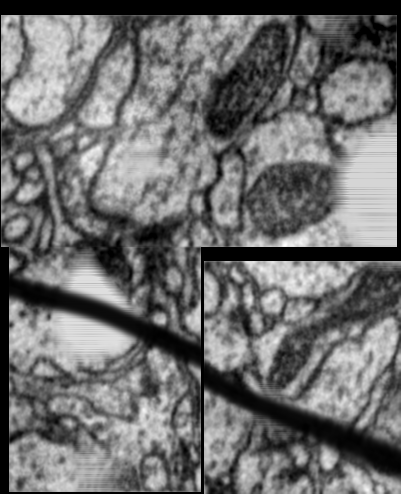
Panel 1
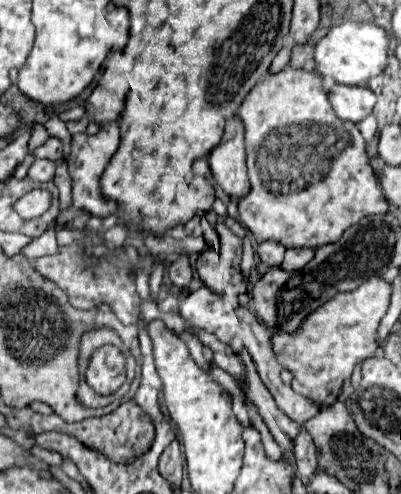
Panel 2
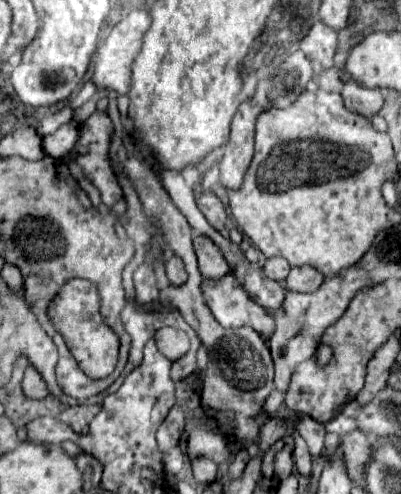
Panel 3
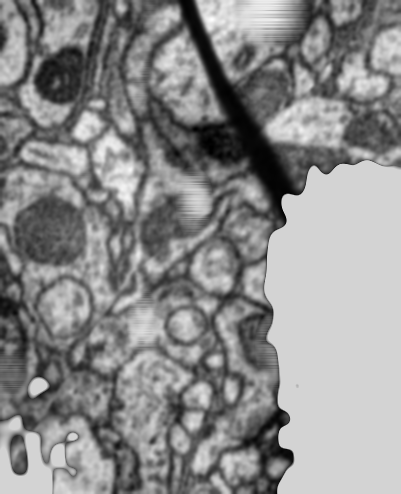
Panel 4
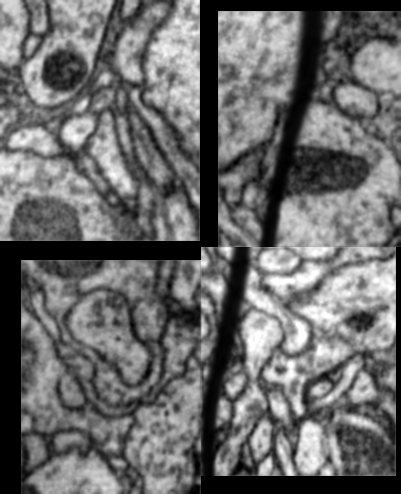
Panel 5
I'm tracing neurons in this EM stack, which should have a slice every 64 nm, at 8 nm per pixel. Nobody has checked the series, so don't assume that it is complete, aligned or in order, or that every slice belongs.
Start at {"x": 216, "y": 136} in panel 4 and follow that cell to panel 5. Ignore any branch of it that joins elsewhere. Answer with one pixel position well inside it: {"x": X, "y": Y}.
{"x": 247, "y": 168}

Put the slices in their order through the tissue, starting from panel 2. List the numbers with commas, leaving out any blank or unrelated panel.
2, 1, 3, 5, 4

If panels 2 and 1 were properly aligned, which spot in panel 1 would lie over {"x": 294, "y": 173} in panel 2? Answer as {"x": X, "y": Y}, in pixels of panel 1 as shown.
{"x": 290, "y": 218}

